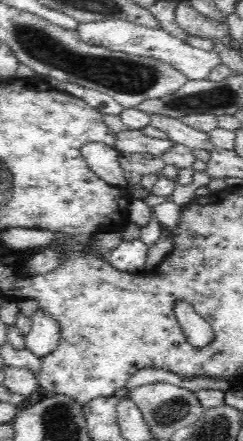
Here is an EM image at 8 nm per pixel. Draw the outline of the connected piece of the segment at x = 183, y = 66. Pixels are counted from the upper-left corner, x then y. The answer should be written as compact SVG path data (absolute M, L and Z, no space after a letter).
M105 19L96 22L81 23L76 30L79 38L84 43L96 44L104 49L121 51L128 55L141 55L142 57L159 59L175 67L189 80L208 80L210 71L216 66L224 64L220 55L214 50L206 51L192 47L179 37L166 32L163 28L144 27L123 19Z

